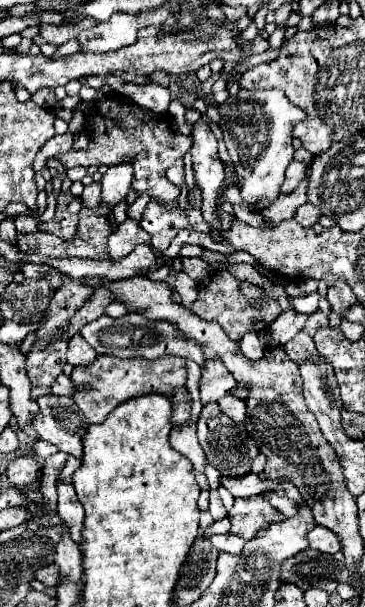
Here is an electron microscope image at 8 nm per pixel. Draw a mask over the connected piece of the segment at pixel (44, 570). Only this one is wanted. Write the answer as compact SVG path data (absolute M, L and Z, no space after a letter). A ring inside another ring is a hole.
M55 564L41 566L39 570L35 570L35 578L41 580L43 584L47 584L47 586L55 586L57 580L59 580L59 568Z

